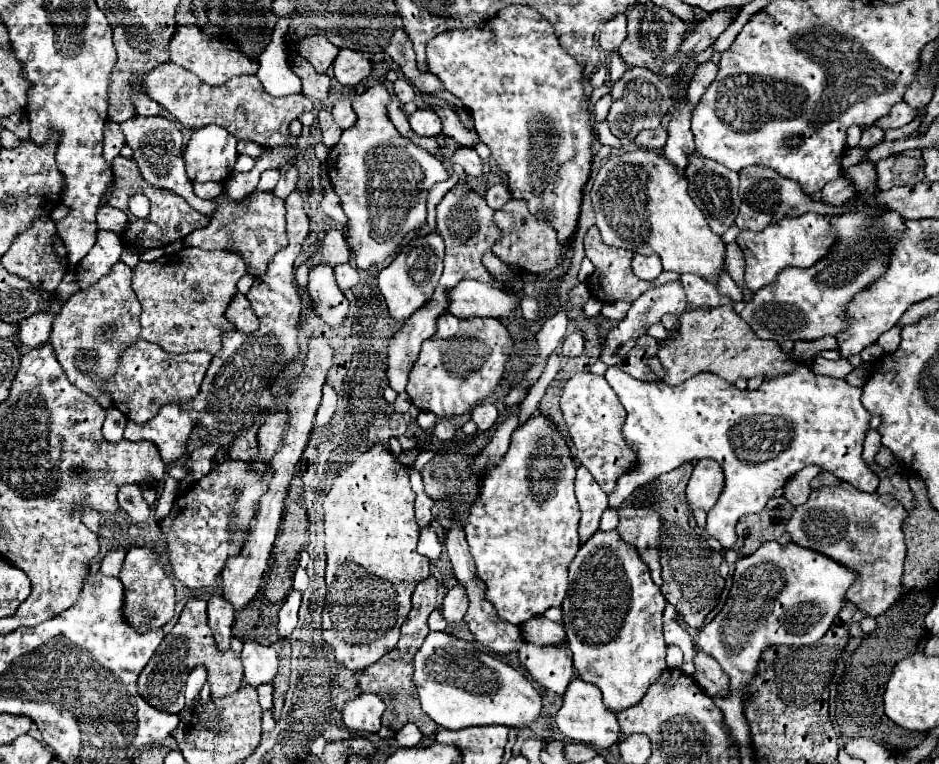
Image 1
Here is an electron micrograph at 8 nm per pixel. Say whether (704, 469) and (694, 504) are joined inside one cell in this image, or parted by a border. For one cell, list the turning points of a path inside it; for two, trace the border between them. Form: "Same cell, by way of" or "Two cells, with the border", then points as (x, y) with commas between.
Same cell, by way of (701, 487)

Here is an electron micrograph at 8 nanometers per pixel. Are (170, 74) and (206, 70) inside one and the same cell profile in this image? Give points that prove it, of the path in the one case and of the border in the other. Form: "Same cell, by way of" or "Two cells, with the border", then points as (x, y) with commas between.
Two cells, with the border (171, 63), (175, 63), (181, 66), (181, 68), (196, 74), (205, 84), (216, 87), (226, 84), (235, 76), (256, 74)

